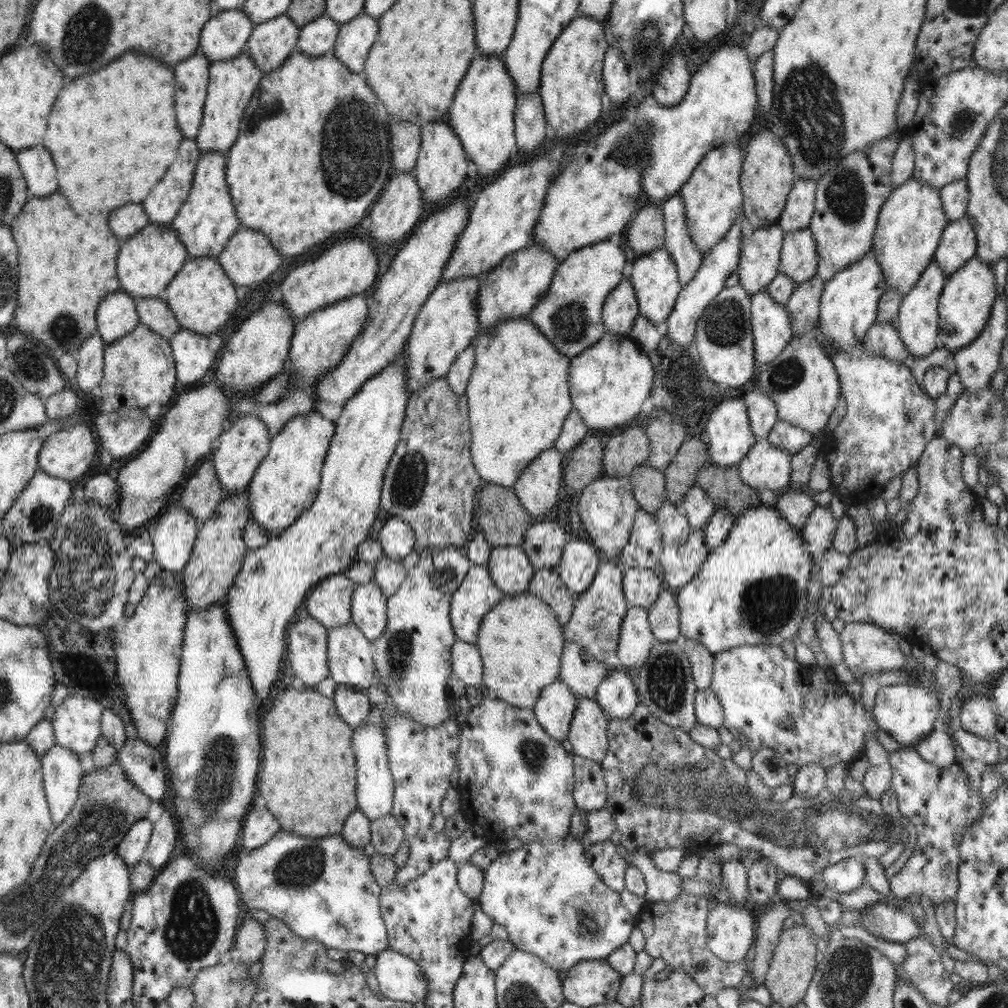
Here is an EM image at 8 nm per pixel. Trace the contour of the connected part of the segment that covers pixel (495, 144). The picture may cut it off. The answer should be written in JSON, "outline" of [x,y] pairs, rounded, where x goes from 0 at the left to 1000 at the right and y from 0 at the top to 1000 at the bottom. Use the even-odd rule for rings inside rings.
{"outline":[[[472,54],[442,113],[443,122],[456,138],[468,171],[474,169],[476,175],[491,177],[503,166],[506,153],[513,151],[510,121],[513,95],[513,85],[504,73],[499,54]]]}

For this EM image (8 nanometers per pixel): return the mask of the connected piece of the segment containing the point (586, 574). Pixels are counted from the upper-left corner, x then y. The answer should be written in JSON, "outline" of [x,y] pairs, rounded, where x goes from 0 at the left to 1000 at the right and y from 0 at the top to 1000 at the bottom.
{"outline":[[[567,533],[559,546],[552,565],[563,586],[572,592],[587,579],[595,557],[590,542],[583,536],[575,538]]]}

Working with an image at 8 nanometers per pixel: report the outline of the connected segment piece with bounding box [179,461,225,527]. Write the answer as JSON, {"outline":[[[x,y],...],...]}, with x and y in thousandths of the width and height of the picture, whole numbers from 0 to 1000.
{"outline":[[[200,458],[184,481],[178,500],[194,515],[198,523],[210,512],[223,492],[223,486],[220,486],[215,475],[211,458]]]}

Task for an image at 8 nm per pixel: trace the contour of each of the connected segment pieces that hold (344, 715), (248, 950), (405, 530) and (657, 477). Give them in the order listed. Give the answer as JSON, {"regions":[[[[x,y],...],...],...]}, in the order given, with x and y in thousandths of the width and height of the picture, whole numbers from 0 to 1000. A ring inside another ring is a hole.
{"regions":[[[[346,679],[333,680],[330,695],[335,710],[350,722],[361,716],[368,703],[366,690]]],[[[243,908],[239,919],[234,923],[231,937],[238,944],[238,953],[248,957],[258,953],[262,948],[264,938],[262,920],[252,910]]],[[[387,513],[375,528],[375,536],[379,541],[380,550],[389,555],[406,557],[410,553],[410,542],[413,540],[408,520],[395,513]]],[[[638,460],[628,466],[624,475],[634,504],[650,510],[660,495],[659,469]]]]}

